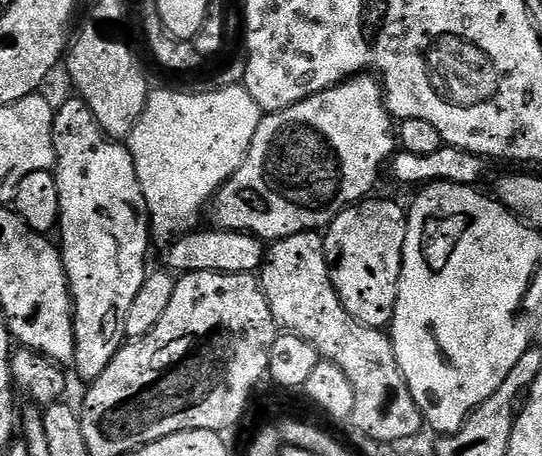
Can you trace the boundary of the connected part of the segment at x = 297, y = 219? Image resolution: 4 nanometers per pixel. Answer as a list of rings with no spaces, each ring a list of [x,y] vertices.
[[[370,72],[356,74],[339,86],[308,96],[308,100],[283,110],[269,111],[260,120],[240,168],[212,199],[214,218],[218,221],[215,223],[223,230],[254,234],[267,244],[329,227],[341,210],[363,201],[373,191],[370,189],[377,184],[378,173],[396,153],[395,130],[396,122],[386,109],[381,81]]]

